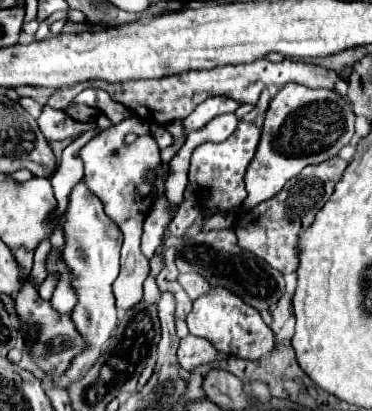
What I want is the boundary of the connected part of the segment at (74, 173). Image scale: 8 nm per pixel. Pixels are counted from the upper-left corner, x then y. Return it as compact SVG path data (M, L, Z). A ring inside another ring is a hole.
M93 132L81 134L79 138L75 138L61 156L61 164L57 168L57 172L51 176L51 184L55 190L55 198L57 198L57 209L50 214L50 220L58 219L67 210L67 200L71 190L81 182L83 178L83 162L79 156L79 150L87 144L87 140L93 136Z

